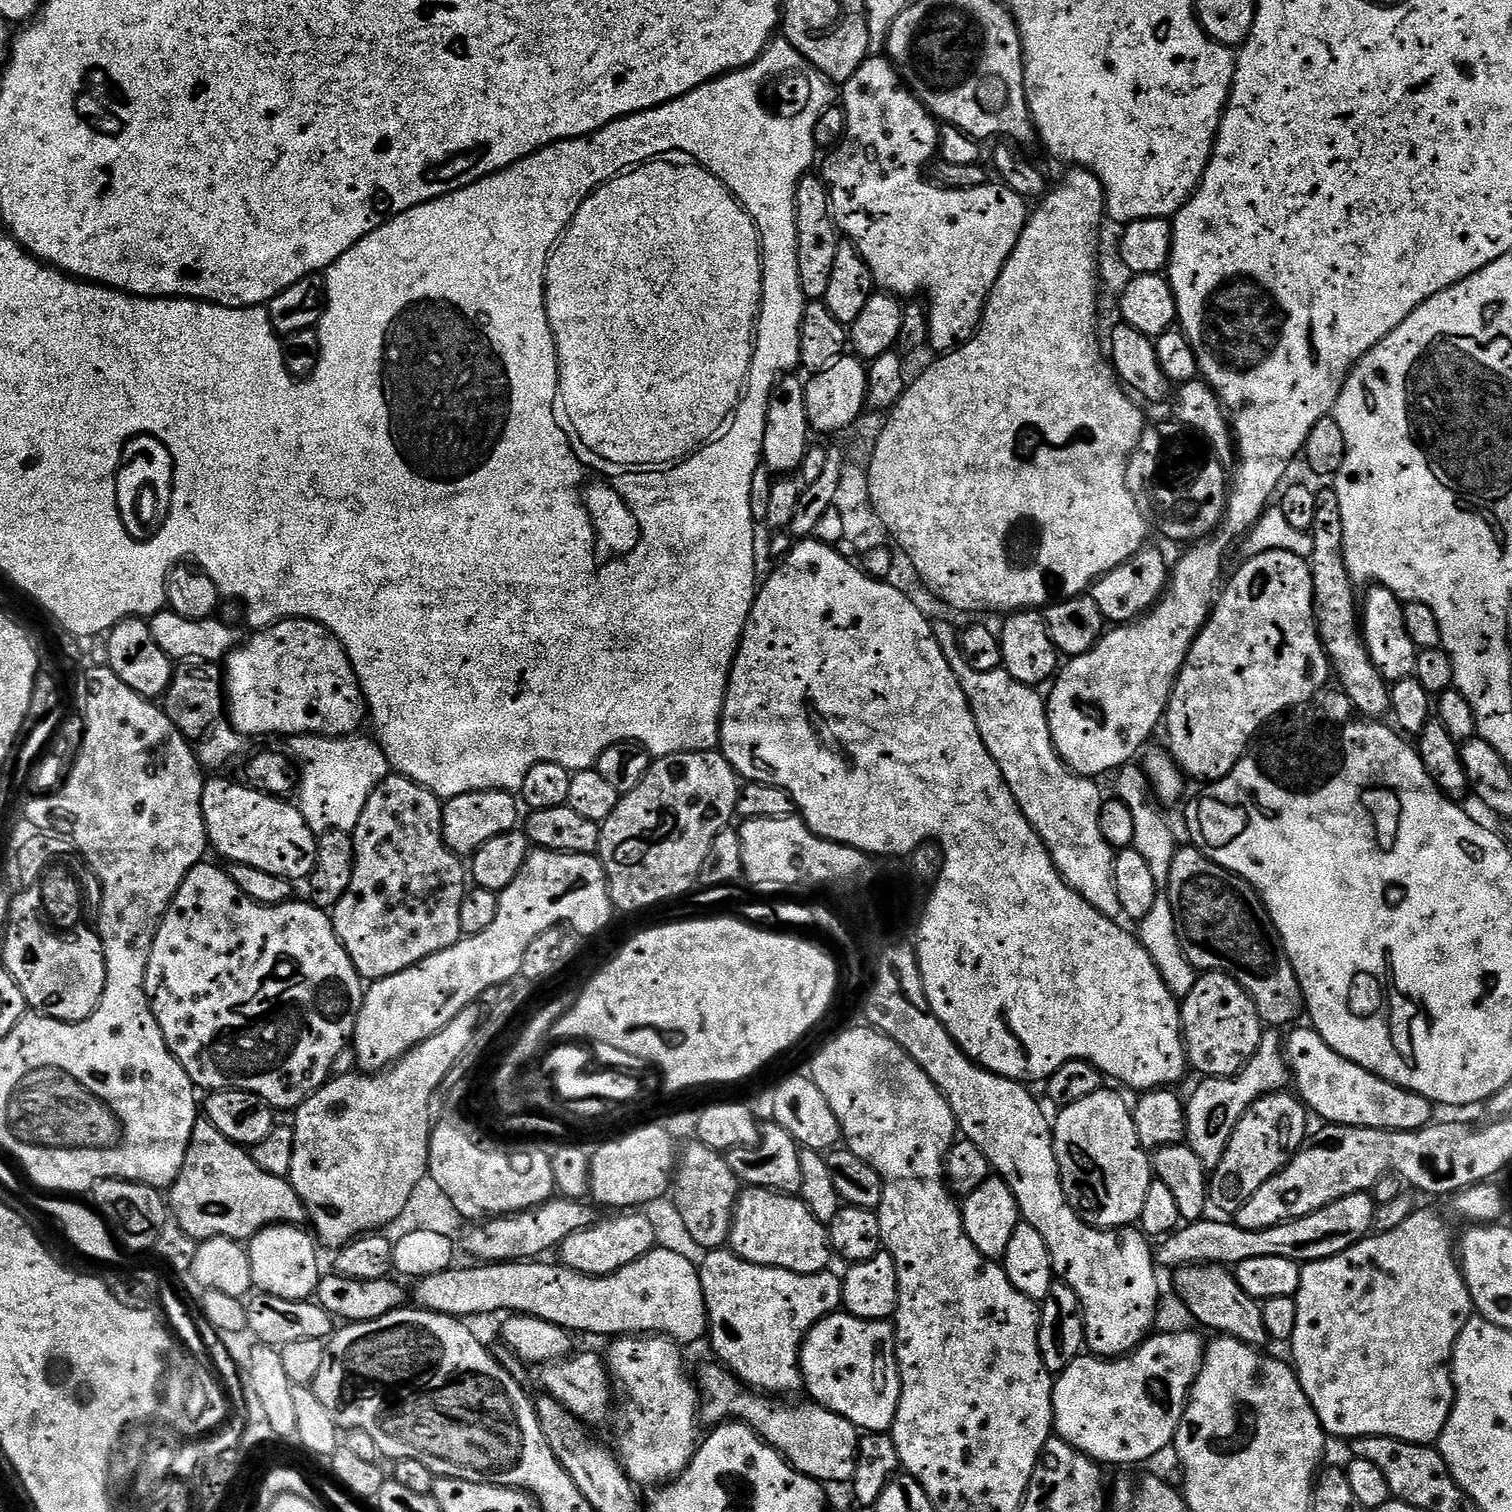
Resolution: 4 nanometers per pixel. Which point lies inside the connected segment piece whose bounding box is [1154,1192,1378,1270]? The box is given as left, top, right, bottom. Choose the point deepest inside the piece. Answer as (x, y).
(1331, 1230)

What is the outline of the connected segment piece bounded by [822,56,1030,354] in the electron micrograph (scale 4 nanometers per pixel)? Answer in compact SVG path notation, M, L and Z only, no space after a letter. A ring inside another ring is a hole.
M869 56L867 60L863 60L856 73L842 86L842 104L843 100L844 136L839 144L835 145L825 155L829 156L824 160L824 172L822 171L822 179L828 185L830 202L832 203L832 217L836 219L836 227L851 243L856 245L858 254L864 259L870 270L873 285L879 291L887 292L889 296L897 298L923 298L926 301L928 321L930 322L928 344L930 348L936 351L936 354L943 354L952 351L953 348L959 348L960 345L965 344L966 341L975 336L976 330L980 326L980 320L984 316L984 307L988 301L988 295L992 292L994 282L998 282L1004 264L1010 258L1010 254L1022 234L1024 224L1029 218L1030 208L1024 205L1027 204L1025 197L1014 194L1014 190L1010 190L1006 185L999 182L989 182L978 186L974 190L950 190L940 187L939 184L929 179L926 175L926 169L933 163L932 155L934 157L937 155L940 143L938 121L928 111L926 105L918 97L912 95L907 84L901 80L900 73L892 65L892 61L884 56Z

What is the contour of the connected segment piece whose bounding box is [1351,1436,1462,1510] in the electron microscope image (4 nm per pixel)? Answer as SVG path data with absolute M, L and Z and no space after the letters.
M1365 1436L1351 1441L1351 1455L1357 1460L1374 1462L1390 1486L1393 1497L1413 1504L1418 1510L1432 1508L1435 1504L1456 1504L1462 1497L1461 1489L1446 1462L1435 1447L1427 1444L1411 1444L1405 1440L1395 1440L1389 1436Z

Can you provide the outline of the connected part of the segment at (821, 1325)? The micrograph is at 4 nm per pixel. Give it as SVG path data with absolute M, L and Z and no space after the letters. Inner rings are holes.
M837 1310L830 1316L824 1316L808 1331L804 1345L800 1347L800 1374L804 1378L804 1388L811 1399L824 1408L838 1413L850 1421L857 1430L869 1432L888 1432L896 1417L896 1407L900 1404L900 1367L896 1361L896 1329L887 1320L863 1320L857 1316L848 1315L847 1311Z

